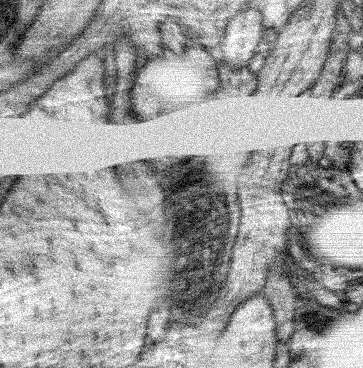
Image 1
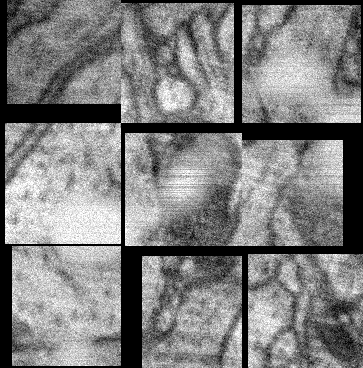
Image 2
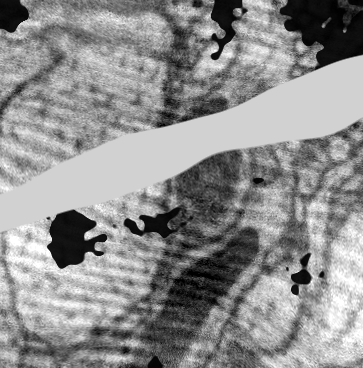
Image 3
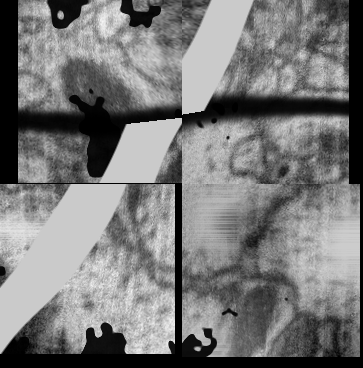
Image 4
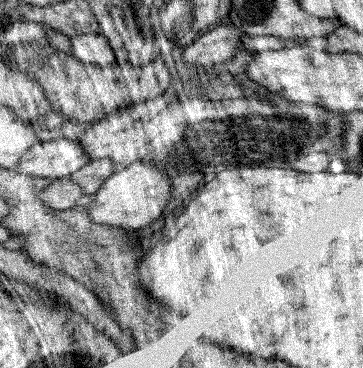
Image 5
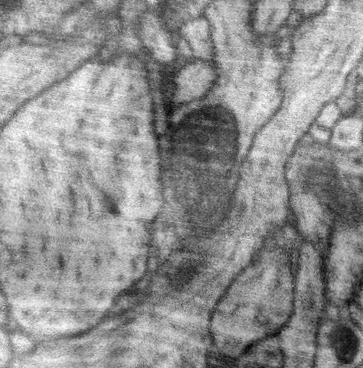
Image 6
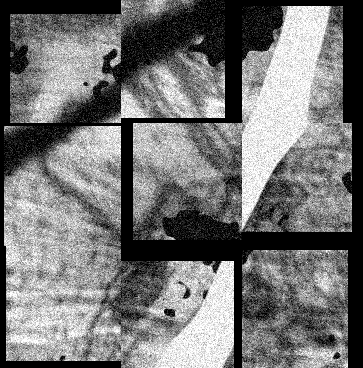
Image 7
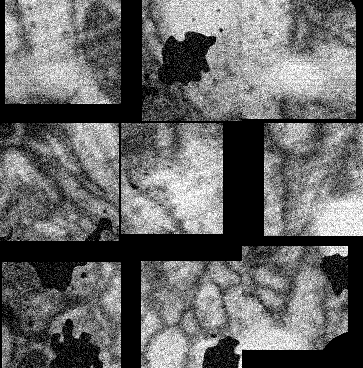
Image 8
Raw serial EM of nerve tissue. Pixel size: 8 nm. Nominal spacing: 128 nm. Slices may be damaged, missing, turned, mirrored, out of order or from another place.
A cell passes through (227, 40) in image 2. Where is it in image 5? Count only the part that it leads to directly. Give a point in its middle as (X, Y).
(53, 159)

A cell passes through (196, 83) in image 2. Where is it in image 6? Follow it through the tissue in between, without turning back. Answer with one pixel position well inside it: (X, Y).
(196, 33)

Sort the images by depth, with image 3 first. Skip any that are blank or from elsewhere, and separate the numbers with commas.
3, 6, 2, 1, 5, 8, 7, 4

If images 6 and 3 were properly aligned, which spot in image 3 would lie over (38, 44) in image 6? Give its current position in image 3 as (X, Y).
(34, 25)

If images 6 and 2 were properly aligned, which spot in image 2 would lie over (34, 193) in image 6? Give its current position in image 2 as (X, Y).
(35, 187)

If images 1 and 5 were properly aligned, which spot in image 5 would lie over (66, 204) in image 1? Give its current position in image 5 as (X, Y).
(195, 266)

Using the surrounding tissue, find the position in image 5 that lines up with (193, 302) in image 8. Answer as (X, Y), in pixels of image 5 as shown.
(82, 142)

